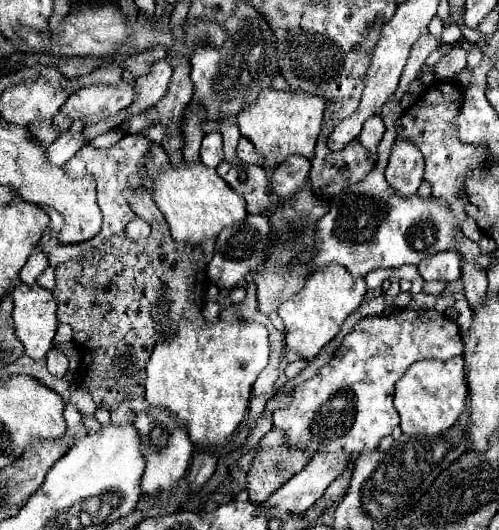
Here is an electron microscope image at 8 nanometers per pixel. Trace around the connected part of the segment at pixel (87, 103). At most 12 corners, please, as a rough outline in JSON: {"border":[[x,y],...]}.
{"border":[[128,83],[90,85],[60,111],[90,125],[126,109]]}

